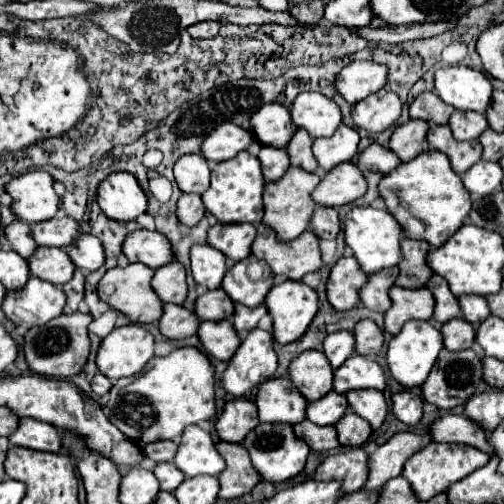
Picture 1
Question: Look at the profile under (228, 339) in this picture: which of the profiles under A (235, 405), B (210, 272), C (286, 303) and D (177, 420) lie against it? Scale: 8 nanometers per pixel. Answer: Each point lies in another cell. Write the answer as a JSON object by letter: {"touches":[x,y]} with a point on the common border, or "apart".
{"A":"apart","B":"apart","C":"apart","D":{"touches":[207,355]}}

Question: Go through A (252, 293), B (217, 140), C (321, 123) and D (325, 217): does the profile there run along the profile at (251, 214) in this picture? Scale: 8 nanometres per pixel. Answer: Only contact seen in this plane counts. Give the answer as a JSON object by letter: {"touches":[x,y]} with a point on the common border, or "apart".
{"A":"apart","B":{"touches":[229,158]},"C":"apart","D":"apart"}

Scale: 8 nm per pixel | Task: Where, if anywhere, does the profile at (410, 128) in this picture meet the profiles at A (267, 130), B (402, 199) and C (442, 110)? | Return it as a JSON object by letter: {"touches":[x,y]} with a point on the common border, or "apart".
{"A":"apart","B":{"touches":[415,156]},"C":{"touches":[420,119]}}

